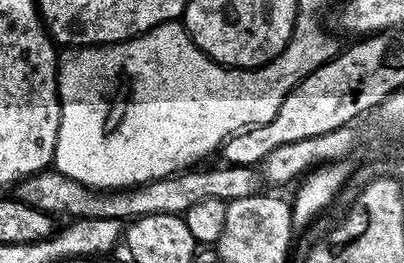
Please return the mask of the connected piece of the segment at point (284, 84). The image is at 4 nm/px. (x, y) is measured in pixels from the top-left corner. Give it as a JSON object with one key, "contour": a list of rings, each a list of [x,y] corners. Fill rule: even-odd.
{"contour":[[[308,20],[297,23],[296,29],[292,31],[292,37],[277,56],[265,64],[262,68],[225,68],[209,56],[188,37],[188,31],[184,29],[183,23],[173,22],[171,24],[159,24],[150,31],[130,40],[122,40],[118,44],[106,44],[103,46],[76,46],[71,49],[69,56],[61,55],[58,60],[58,91],[60,93],[60,125],[58,126],[58,142],[56,143],[56,158],[54,161],[55,171],[62,173],[66,178],[76,180],[79,184],[86,185],[93,190],[128,190],[133,186],[149,184],[151,180],[160,180],[163,176],[171,176],[181,170],[193,167],[203,156],[208,156],[212,151],[219,149],[228,137],[234,135],[232,120],[238,120],[242,126],[253,124],[265,124],[274,118],[276,108],[282,106],[286,94],[302,78],[306,78],[317,68],[328,60],[331,60],[338,51],[336,40],[324,33],[324,28],[316,20]]]}

